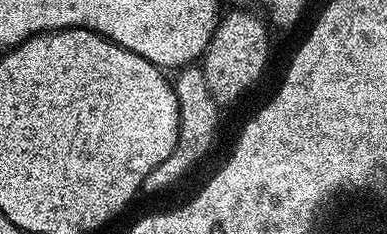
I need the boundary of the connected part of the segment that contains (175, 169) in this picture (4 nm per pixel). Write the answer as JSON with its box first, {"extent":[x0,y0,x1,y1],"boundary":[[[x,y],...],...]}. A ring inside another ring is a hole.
{"extent":[143,67,219,194],"boundary":[[[185,67],[176,74],[176,77],[172,82],[171,91],[177,96],[177,142],[171,155],[167,155],[167,159],[163,159],[163,163],[159,163],[159,167],[155,167],[151,175],[147,175],[143,186],[146,194],[157,193],[160,189],[175,184],[212,147],[213,140],[217,137],[219,106],[207,87],[203,71],[200,67]]]}

